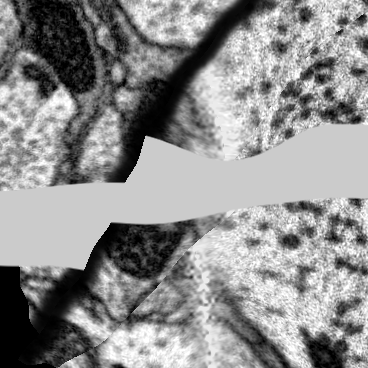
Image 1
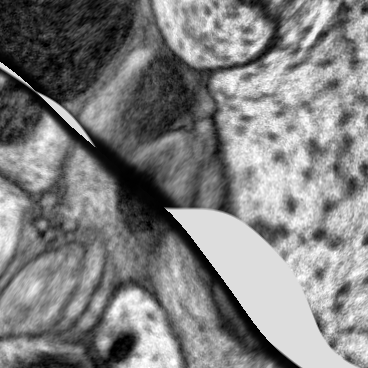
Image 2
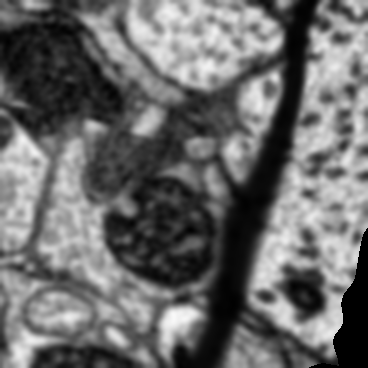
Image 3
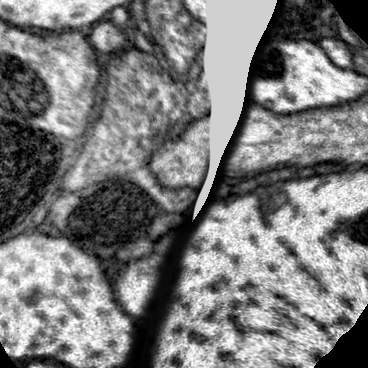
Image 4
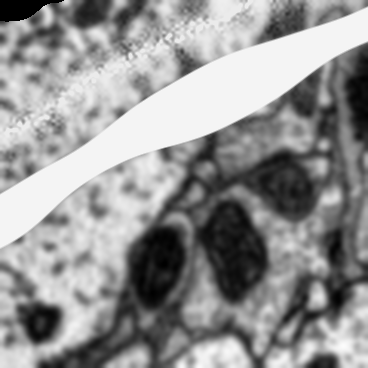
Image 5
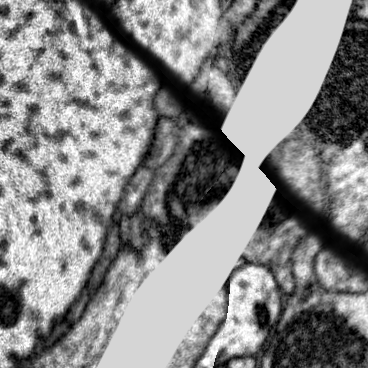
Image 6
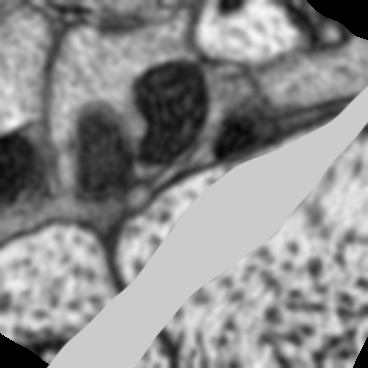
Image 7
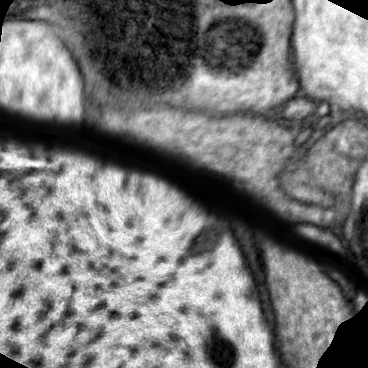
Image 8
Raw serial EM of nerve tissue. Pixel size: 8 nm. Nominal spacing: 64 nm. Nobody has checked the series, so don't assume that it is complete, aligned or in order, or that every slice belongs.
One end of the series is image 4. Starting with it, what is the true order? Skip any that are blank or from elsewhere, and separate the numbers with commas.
4, 8, 2, 6, 3, 7, 1, 5

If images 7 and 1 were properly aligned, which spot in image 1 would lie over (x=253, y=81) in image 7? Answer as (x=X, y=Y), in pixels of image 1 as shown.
(x=176, y=309)

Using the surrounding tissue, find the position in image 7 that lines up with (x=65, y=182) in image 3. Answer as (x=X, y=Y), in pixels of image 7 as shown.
(x=66, y=109)

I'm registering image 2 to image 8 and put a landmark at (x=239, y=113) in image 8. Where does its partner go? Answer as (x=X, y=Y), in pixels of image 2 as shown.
(x=66, y=162)

